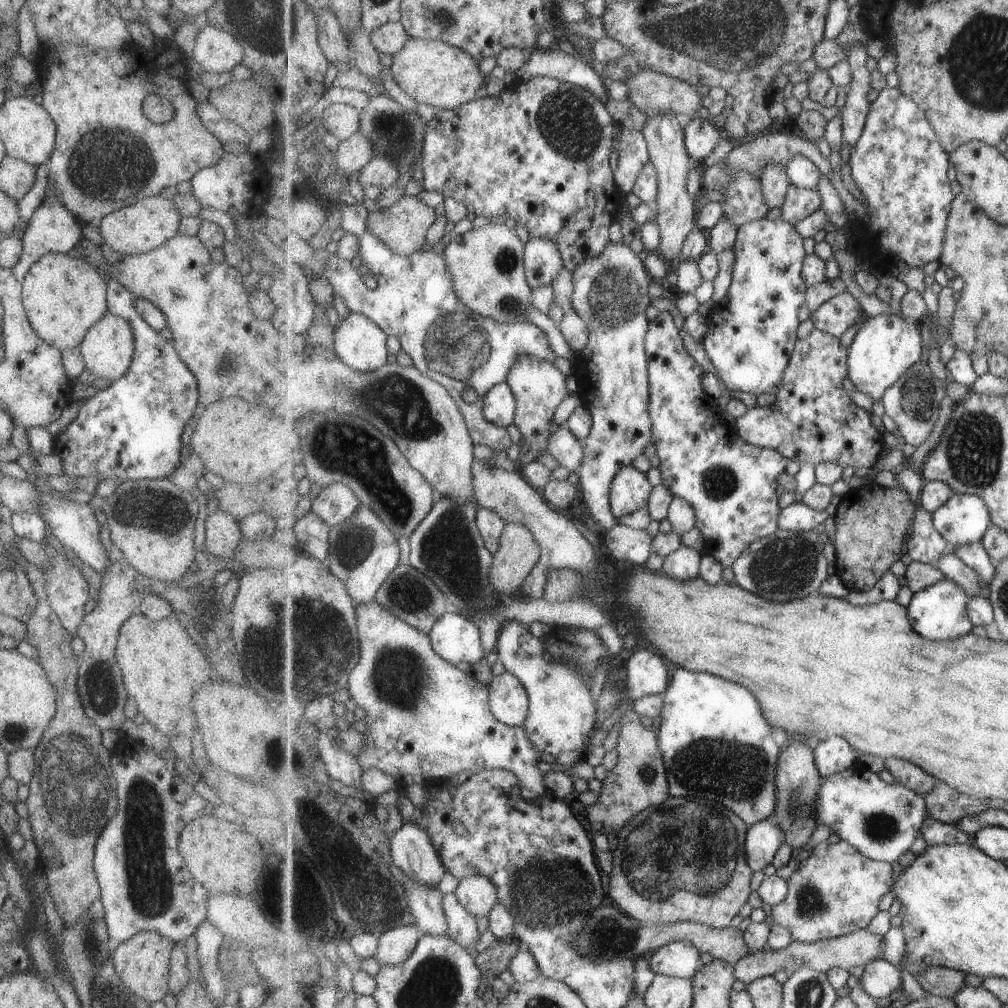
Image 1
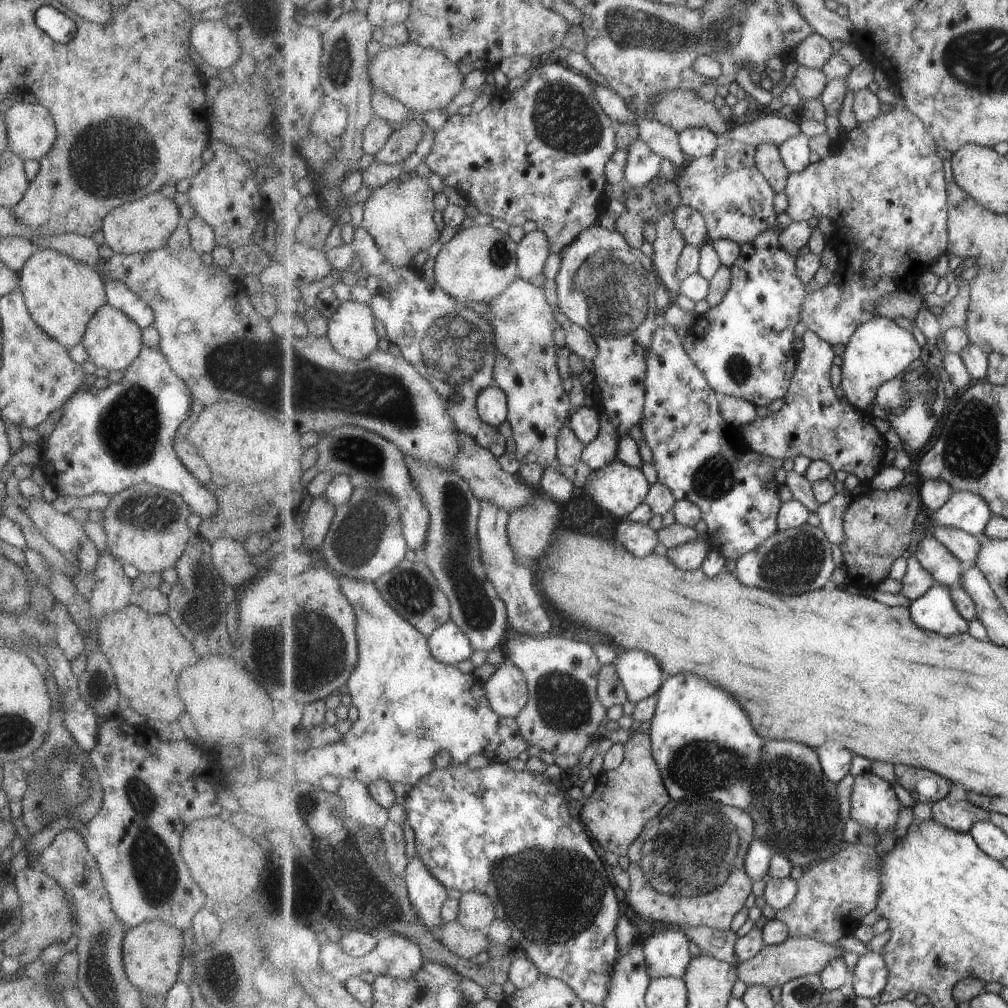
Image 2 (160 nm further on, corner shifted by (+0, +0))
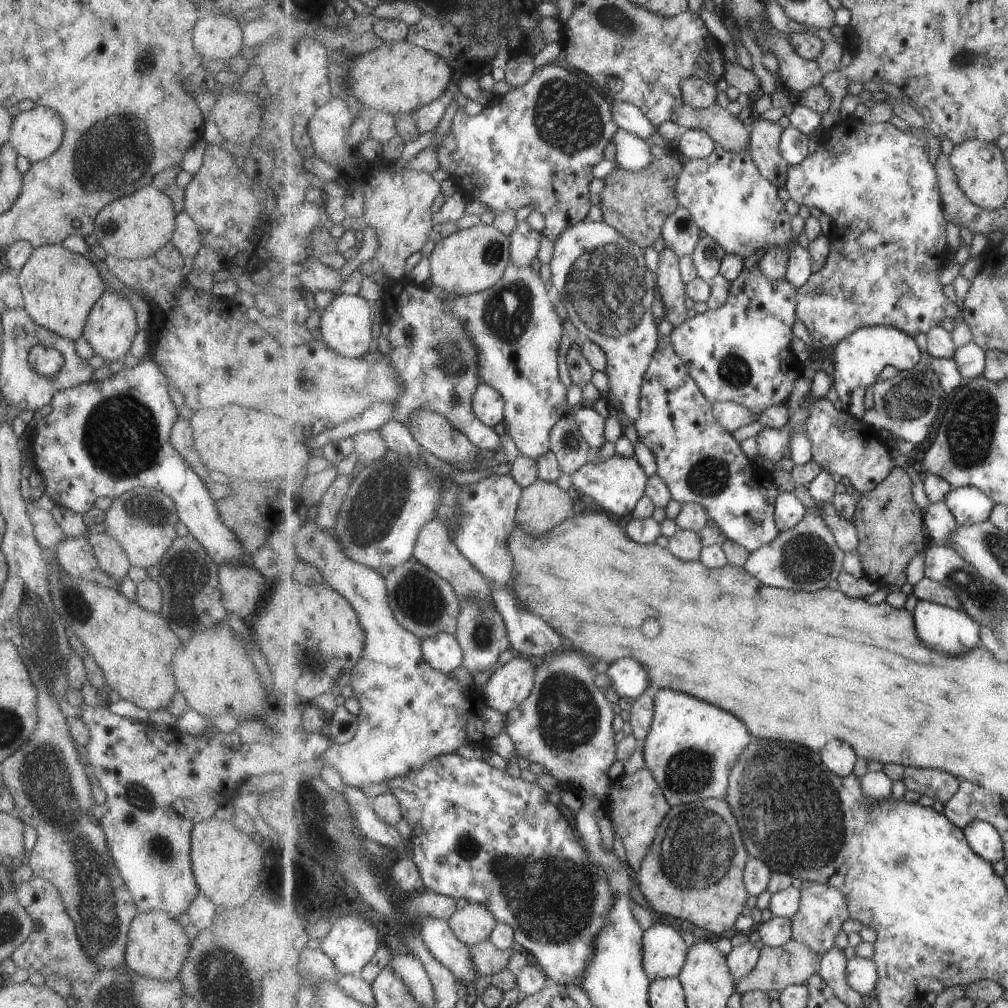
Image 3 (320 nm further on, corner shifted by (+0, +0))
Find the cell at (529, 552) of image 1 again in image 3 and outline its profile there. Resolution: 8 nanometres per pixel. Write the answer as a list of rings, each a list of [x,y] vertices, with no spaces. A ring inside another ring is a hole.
[[[539,477],[523,489],[516,522],[528,534],[541,536],[569,518],[574,509],[567,490]]]

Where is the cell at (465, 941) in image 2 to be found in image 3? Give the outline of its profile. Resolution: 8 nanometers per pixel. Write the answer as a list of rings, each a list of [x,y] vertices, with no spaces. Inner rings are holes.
[[[490,939],[471,945],[470,951],[476,972],[487,979],[507,968],[513,956],[513,948],[505,950],[497,948]]]

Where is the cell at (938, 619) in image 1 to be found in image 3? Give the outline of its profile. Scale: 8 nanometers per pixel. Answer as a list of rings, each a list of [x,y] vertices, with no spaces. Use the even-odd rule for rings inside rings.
[[[919,600],[914,608],[914,617],[919,628],[919,638],[947,656],[966,655],[974,648],[982,646],[981,624],[961,609],[952,609],[947,605]]]

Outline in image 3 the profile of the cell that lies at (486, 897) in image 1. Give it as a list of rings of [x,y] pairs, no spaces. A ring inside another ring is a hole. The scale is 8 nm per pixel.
[[[471,902],[447,921],[457,938],[469,946],[489,939],[499,922],[487,906]]]

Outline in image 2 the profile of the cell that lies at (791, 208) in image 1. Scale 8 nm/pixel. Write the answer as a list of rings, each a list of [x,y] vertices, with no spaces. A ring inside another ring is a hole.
[[[898,101],[888,114],[858,123],[852,128],[843,140],[843,146],[834,155],[820,157],[819,161],[811,163],[803,172],[790,174],[784,193],[788,200],[785,212],[791,220],[799,222],[813,216],[826,216],[832,221],[837,220],[837,211],[841,211],[841,218],[847,220],[849,228],[851,220],[857,220],[859,228],[867,228],[869,234],[869,254],[845,254],[845,248],[839,248],[841,260],[837,261],[833,278],[821,290],[808,292],[802,308],[802,320],[806,326],[833,346],[850,343],[859,326],[877,316],[876,300],[879,296],[891,297],[893,293],[909,290],[917,292],[916,285],[922,284],[924,274],[931,272],[931,264],[935,264],[939,256],[948,252],[949,183],[945,180],[943,158],[937,154],[938,147],[938,142],[926,124],[903,108],[903,101]]]

